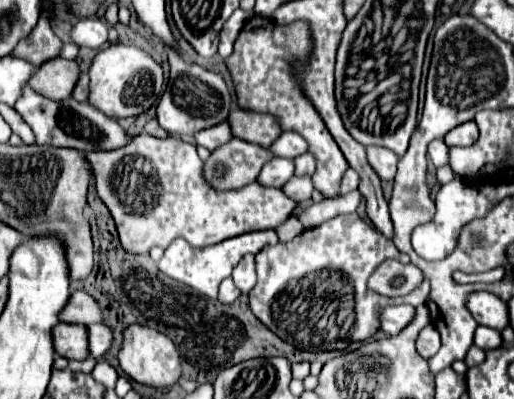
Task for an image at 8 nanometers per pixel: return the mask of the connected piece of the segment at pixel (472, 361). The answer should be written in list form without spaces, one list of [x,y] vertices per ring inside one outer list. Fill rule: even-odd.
[[[473,345],[473,347],[471,347],[471,349],[469,349],[469,353],[467,353],[464,361],[467,365],[467,367],[471,368],[471,367],[473,367],[473,365],[479,365],[479,363],[481,363],[481,361],[483,361],[483,359],[485,359],[485,351],[483,351],[483,349],[479,349],[479,347],[475,347],[475,345]]]

